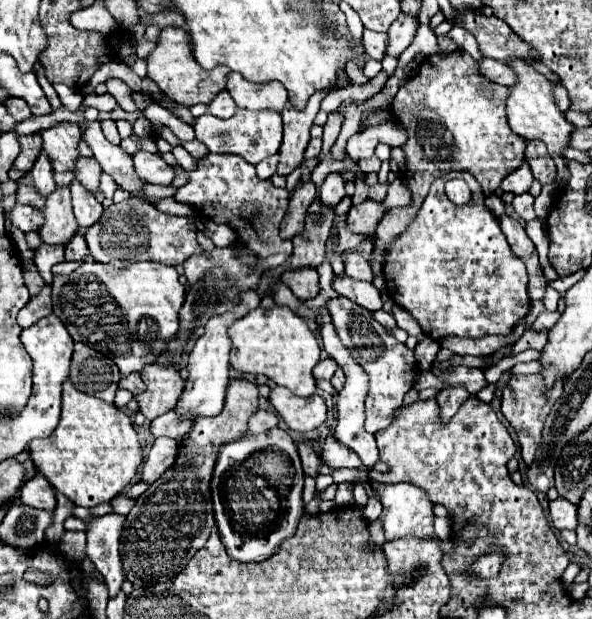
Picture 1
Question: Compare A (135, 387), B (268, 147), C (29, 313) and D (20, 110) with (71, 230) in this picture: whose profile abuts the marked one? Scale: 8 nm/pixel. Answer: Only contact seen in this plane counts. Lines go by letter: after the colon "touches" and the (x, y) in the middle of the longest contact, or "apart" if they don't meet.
A: apart
B: apart
C: apart
D: apart

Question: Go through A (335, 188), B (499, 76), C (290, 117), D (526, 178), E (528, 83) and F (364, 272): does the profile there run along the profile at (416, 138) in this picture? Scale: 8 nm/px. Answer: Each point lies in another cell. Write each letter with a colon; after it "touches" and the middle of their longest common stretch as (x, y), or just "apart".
A: apart
B: touches (489, 78)
C: apart
D: touches (511, 172)
E: touches (508, 121)
F: touches (371, 268)

